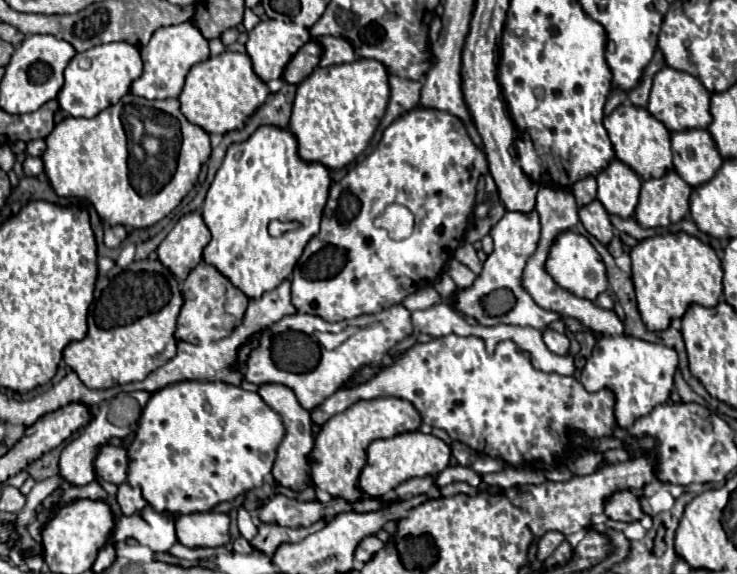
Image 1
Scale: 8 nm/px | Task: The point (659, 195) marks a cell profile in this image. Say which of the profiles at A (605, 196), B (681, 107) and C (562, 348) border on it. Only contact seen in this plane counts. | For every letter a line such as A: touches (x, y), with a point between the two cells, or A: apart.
A: touches (638, 198)
B: apart
C: apart

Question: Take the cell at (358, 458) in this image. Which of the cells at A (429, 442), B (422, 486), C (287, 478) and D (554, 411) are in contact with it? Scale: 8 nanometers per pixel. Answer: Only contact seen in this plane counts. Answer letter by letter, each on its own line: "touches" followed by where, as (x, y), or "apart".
A: touches (366, 452)
B: apart
C: touches (308, 461)
D: touches (379, 397)

